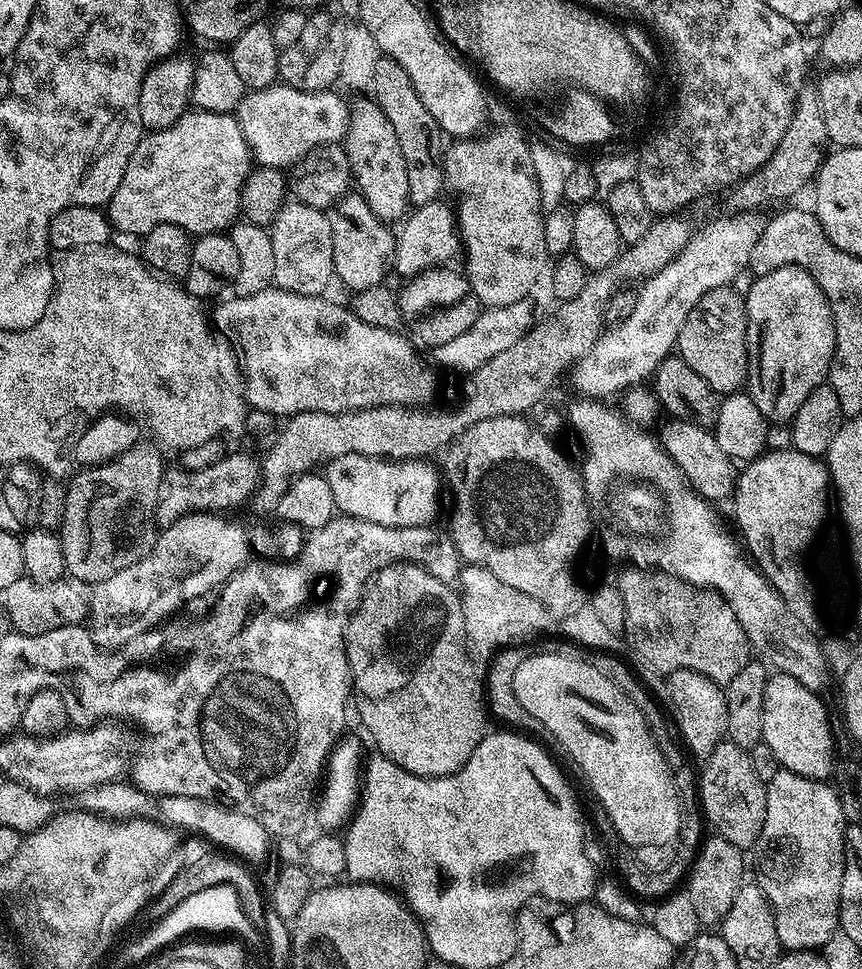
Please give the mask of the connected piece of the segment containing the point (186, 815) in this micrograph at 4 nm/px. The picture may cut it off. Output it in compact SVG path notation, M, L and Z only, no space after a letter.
M161 796L158 803L160 803L161 812L159 815L169 825L178 830L185 828L188 834L201 832L206 839L213 840L217 844L215 845L217 849L223 850L225 853L231 854L249 865L260 864L268 856L268 843L270 843L268 831L264 829L262 822L258 822L246 814L238 814L229 810L223 803L213 802L211 799Z

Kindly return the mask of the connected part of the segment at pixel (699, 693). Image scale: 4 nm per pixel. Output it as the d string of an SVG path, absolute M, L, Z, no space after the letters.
M685 668L667 673L666 680L668 696L672 699L672 712L676 715L674 728L683 747L691 755L693 752L699 758L708 757L728 735L728 703L724 697L724 688L706 678L706 674Z

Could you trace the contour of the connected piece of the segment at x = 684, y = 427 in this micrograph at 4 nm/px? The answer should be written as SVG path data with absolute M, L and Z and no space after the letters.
M691 420L667 421L661 432L658 432L658 440L665 452L680 468L684 479L692 485L700 496L709 502L724 500L736 491L738 481L737 465L723 452L722 446L718 446L715 431L709 430L700 424L693 424Z

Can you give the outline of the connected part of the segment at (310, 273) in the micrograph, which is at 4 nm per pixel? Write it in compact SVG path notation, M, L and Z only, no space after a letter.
M286 202L278 210L270 225L274 242L274 284L294 294L322 296L334 266L334 238L327 215L314 206Z

